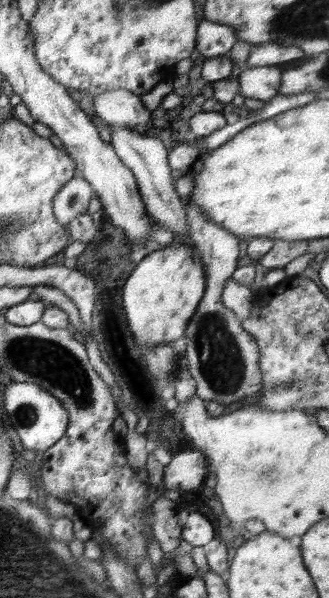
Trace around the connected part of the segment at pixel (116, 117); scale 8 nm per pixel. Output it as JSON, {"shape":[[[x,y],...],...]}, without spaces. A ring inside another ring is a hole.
{"shape":[[[114,89],[94,98],[97,117],[108,124],[124,124],[128,127],[144,125],[152,119],[153,112],[144,107],[140,97],[127,89]]]}

